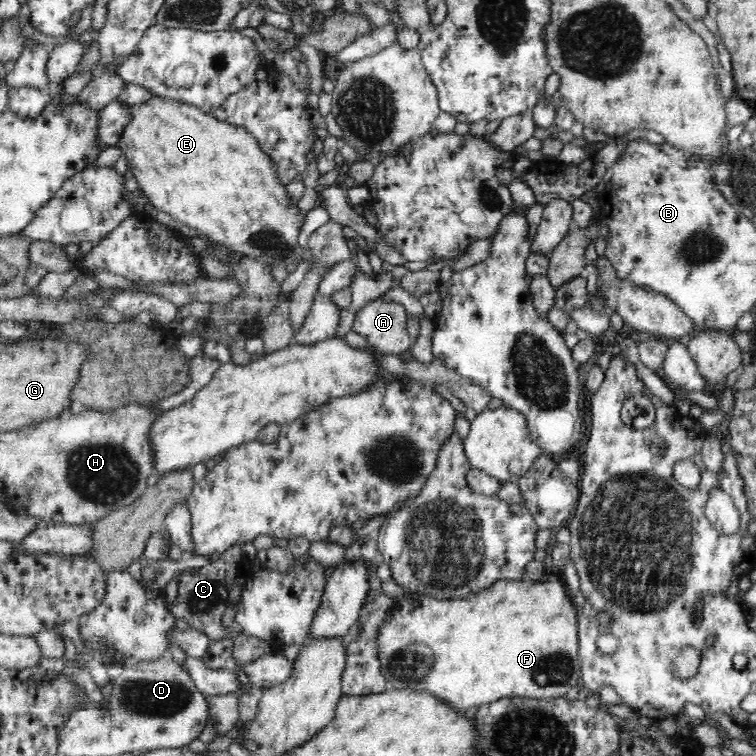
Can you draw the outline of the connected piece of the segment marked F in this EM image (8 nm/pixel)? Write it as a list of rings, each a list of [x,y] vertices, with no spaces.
[[[548,573],[548,576],[539,582],[533,581],[507,581],[499,580],[486,592],[478,592],[476,596],[470,596],[459,600],[436,600],[431,597],[418,595],[402,590],[393,579],[382,582],[383,593],[394,600],[392,608],[384,614],[380,624],[376,626],[376,662],[380,663],[380,674],[384,675],[388,689],[404,689],[416,691],[416,694],[432,695],[432,698],[446,702],[452,706],[458,714],[464,714],[466,710],[474,706],[482,706],[500,698],[512,698],[512,696],[529,699],[554,699],[563,696],[571,688],[578,684],[580,678],[580,662],[578,656],[577,612],[572,602],[566,583],[563,578]]]

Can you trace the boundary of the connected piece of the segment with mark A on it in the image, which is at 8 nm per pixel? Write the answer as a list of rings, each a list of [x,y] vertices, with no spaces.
[[[378,297],[354,314],[351,331],[366,338],[376,351],[400,355],[413,348],[406,321],[407,312],[402,304]]]

